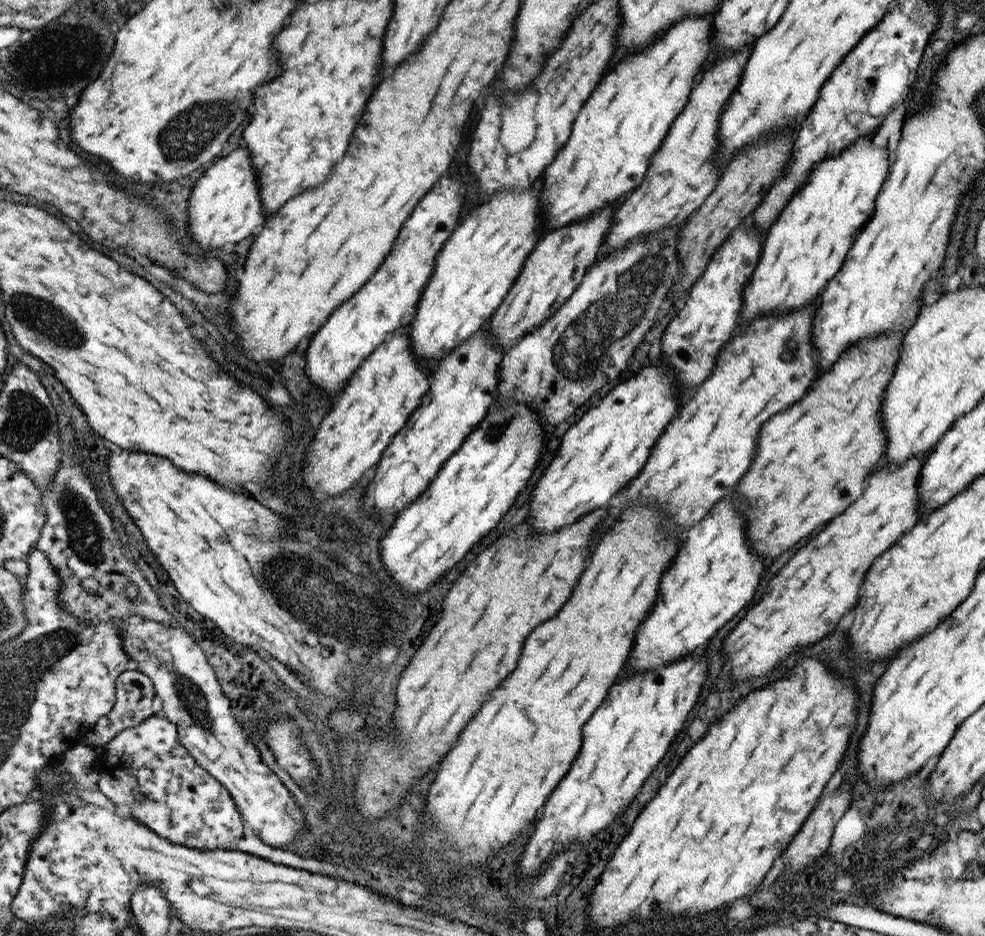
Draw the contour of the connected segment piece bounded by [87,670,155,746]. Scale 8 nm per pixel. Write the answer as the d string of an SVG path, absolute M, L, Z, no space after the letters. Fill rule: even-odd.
M142 671L122 672L116 685L116 697L113 710L98 719L96 726L87 735L92 745L105 745L128 726L138 726L154 713L154 687L150 677Z

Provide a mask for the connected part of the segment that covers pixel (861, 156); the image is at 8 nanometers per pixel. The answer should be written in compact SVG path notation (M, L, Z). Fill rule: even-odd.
M872 134L858 137L854 145L846 147L840 155L818 161L808 173L804 185L792 195L788 206L782 209L782 214L772 223L764 238L762 256L756 264L756 270L752 272L750 284L744 290L744 306L738 318L737 329L742 329L758 315L794 311L810 301L820 300L821 292L829 280L840 272L848 256L848 250L852 248L854 240L874 214L876 198L891 170L888 147L872 145L872 137Z

